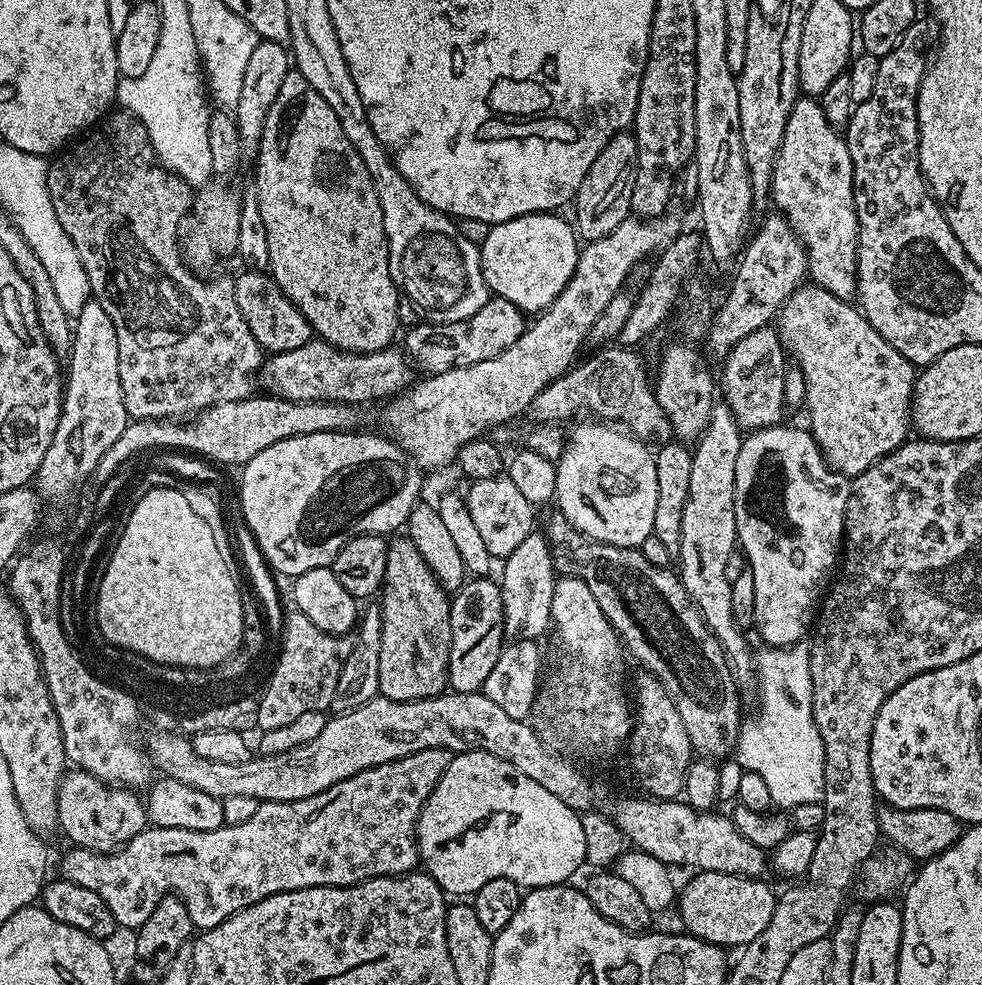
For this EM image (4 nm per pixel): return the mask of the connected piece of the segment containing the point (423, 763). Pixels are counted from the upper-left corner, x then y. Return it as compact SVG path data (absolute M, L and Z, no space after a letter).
M446 749L418 750L417 753L412 753L408 757L398 758L396 761L386 762L384 765L374 766L372 769L364 769L360 773L322 790L321 793L314 794L313 797L302 798L301 801L260 803L258 811L250 818L246 818L246 822L225 824L218 830L186 830L171 826L165 826L165 828L149 826L134 838L130 838L130 842L126 842L123 848L115 852L91 852L85 848L72 846L69 847L69 852L65 854L64 861L60 864L59 875L78 886L86 886L86 890L94 890L94 894L98 894L98 898L102 898L102 902L106 902L106 906L110 906L110 914L114 914L117 925L135 930L140 929L150 918L150 914L154 913L155 907L164 896L177 896L189 911L194 928L203 930L218 926L224 920L229 920L234 913L241 912L243 908L249 908L254 902L262 902L262 898L270 898L279 892L306 890L307 888L348 888L352 884L361 884L363 880L369 880L375 876L403 876L417 867L420 850L416 847L416 823L420 817L422 806L428 803L438 778L442 778L442 774L446 770L446 766L450 766L452 758L453 753Z

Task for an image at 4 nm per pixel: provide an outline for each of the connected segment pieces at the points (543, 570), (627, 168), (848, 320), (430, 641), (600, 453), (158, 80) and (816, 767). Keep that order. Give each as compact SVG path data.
M530 538L509 556L503 557L504 573L498 577L504 603L504 635L509 641L536 640L549 631L552 622L552 599L558 573L552 565L552 549L547 539Z
M631 131L618 132L614 138L602 146L598 158L594 158L594 166L582 178L582 186L576 191L576 220L574 228L581 241L587 242L606 238L614 226L628 219L632 212L632 187L638 166L638 146L636 137Z
M805 282L796 288L791 298L780 307L778 317L780 341L784 343L787 355L799 366L806 378L806 413L808 412L809 418L812 419L810 431L816 437L816 443L819 444L821 452L831 454L831 452L840 451L842 455L848 456L846 472L852 478L877 464L883 456L890 454L899 444L903 444L905 440L909 439L912 419L912 392L916 389L916 377L918 375L914 365L905 356L898 354L898 350L894 350L894 346L890 346L890 342L886 338L882 338L882 334L878 334L878 330L874 330L874 326L870 326L863 311L859 307L856 309L854 305L855 303L830 294L825 288L819 288L814 283Z
M388 540L383 596L384 601L378 604L382 614L379 695L402 701L438 696L448 683L452 601L412 540Z
M595 418L585 419L585 424L571 425L572 433L566 436L566 447L556 466L555 503L560 503L559 515L577 528L589 540L606 542L623 548L639 548L652 535L654 509L658 506L658 470L653 449L643 440L612 422Z
M190 10L184 12L184 16L180 16L180 12L172 12L172 16L166 12L161 15L161 34L158 38L157 49L154 50L154 54L150 58L150 66L143 74L138 74L138 78L130 78L129 80L121 79L116 85L116 100L119 107L123 111L130 112L136 116L142 122L142 126L146 126L146 134L150 134L150 142L154 146L156 151L156 158L164 165L168 171L172 172L176 176L181 176L188 184L193 186L203 186L209 183L210 169L209 164L211 162L210 149L209 149L209 131L207 129L208 118L210 115L210 100L206 95L206 81L204 79L204 73L196 76L196 64L200 61L200 55L198 54L198 46L194 42L194 30L188 32L188 25L190 25Z
M801 642L790 648L765 647L764 653L755 657L760 713L749 728L741 727L734 749L737 763L766 782L772 803L780 810L791 810L806 802L819 804L824 798L826 750L814 722L808 650L809 645Z

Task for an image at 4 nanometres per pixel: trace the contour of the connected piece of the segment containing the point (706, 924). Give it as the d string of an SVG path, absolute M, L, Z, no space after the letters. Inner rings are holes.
M700 872L693 876L696 877L678 892L678 909L689 933L698 933L699 939L709 944L743 946L754 942L770 926L777 893L771 892L763 879L721 872Z

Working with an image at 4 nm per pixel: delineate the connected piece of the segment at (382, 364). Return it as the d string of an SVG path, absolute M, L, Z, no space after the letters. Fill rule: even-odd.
M313 338L306 346L298 346L298 350L269 355L262 369L262 384L271 395L298 403L328 400L364 406L370 400L387 401L405 391L414 380L405 353L394 349L389 346L381 352L347 352Z

